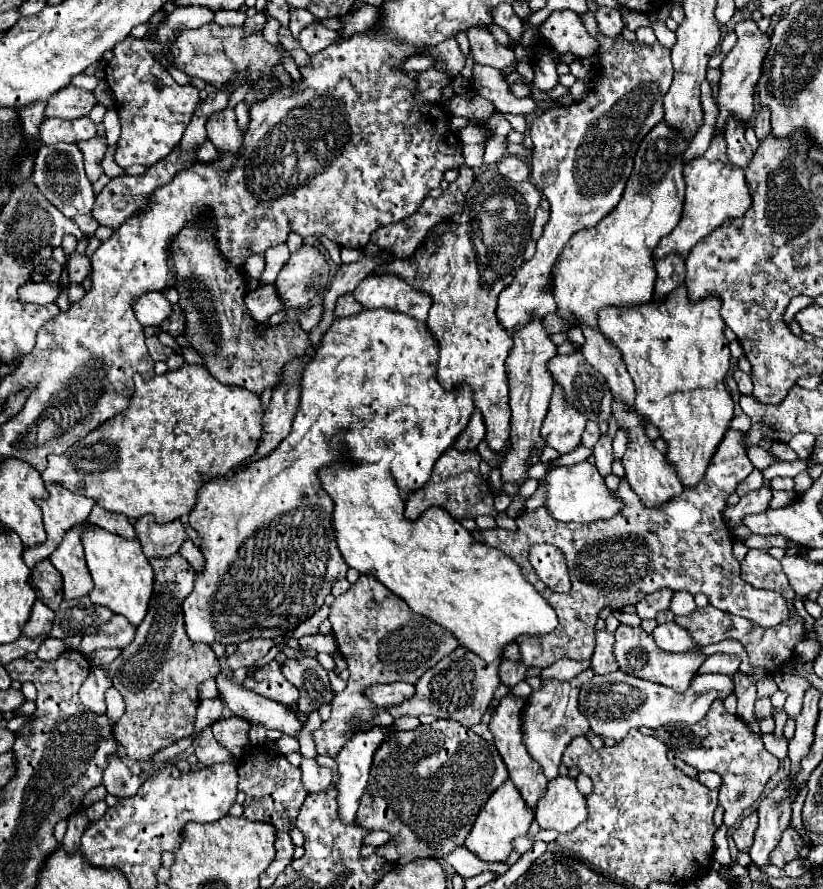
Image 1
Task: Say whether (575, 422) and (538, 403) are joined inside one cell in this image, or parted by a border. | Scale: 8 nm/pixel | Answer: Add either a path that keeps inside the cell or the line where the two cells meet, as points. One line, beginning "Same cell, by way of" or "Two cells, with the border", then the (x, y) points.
Two cells, with the border (545, 446), (545, 440), (541, 439), (540, 430), (544, 418), (548, 413), (548, 408), (550, 405), (550, 400), (552, 397), (552, 392), (555, 383)

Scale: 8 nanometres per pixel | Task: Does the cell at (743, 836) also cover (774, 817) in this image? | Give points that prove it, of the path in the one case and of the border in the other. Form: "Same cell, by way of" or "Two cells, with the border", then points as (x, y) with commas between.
Two cells, with the border (749, 853), (751, 852), (754, 843), (754, 836), (756, 830), (758, 829), (759, 820), (757, 812)

